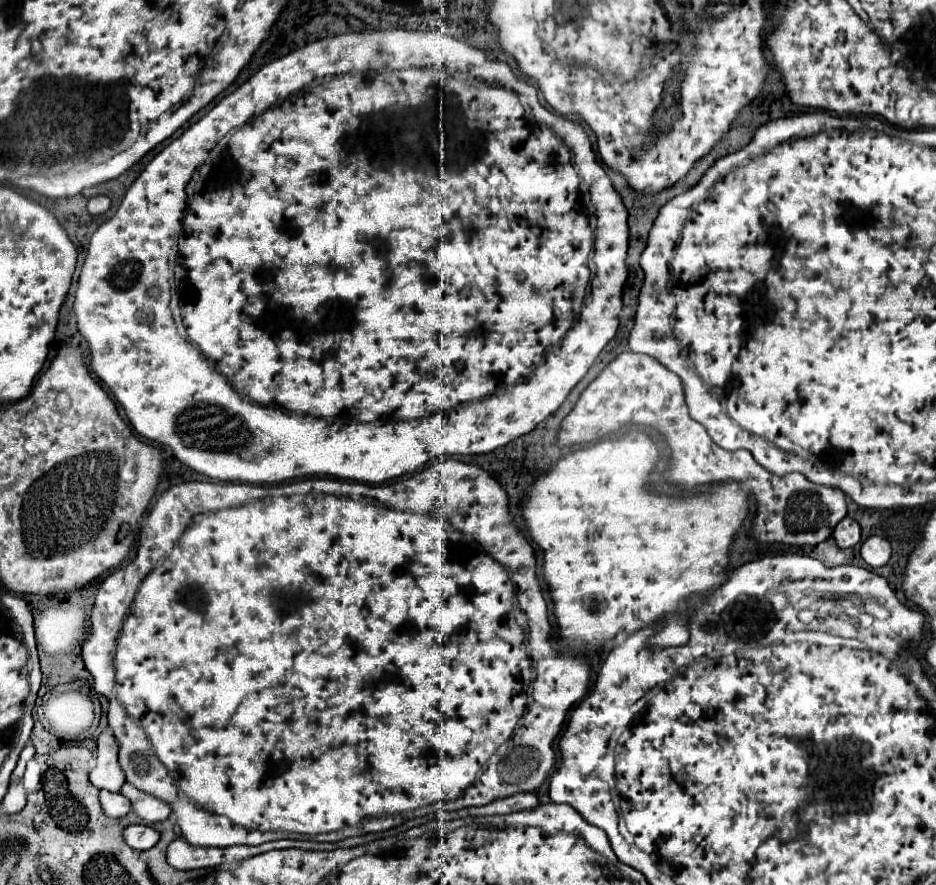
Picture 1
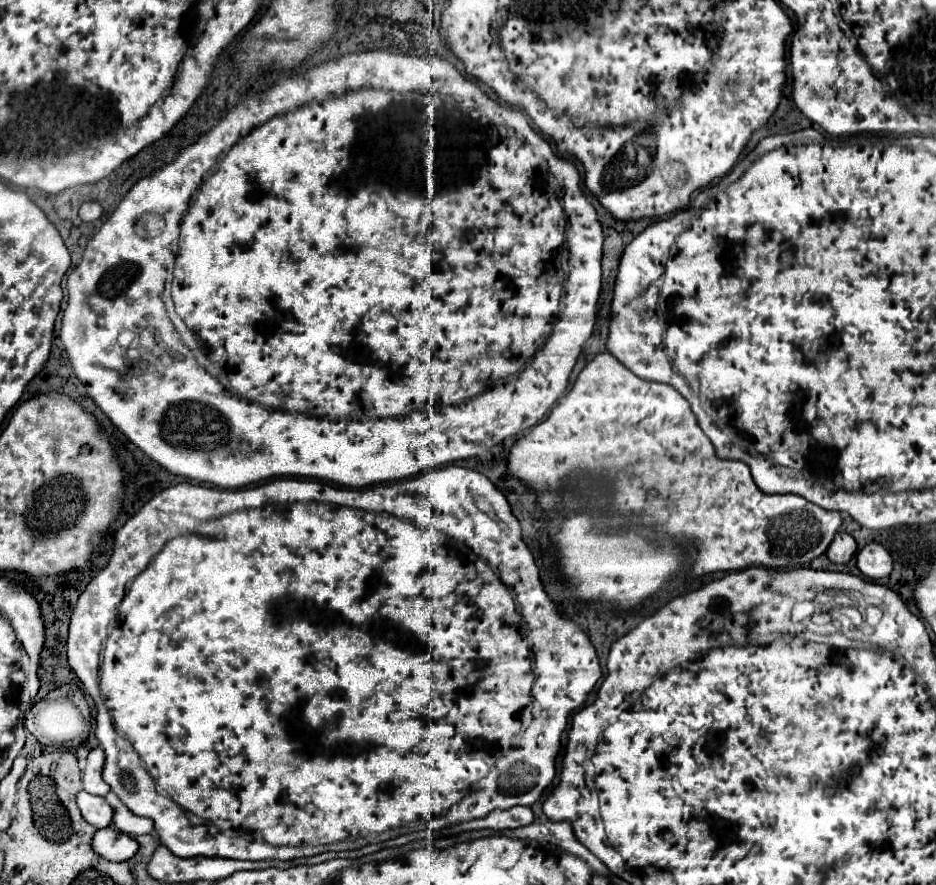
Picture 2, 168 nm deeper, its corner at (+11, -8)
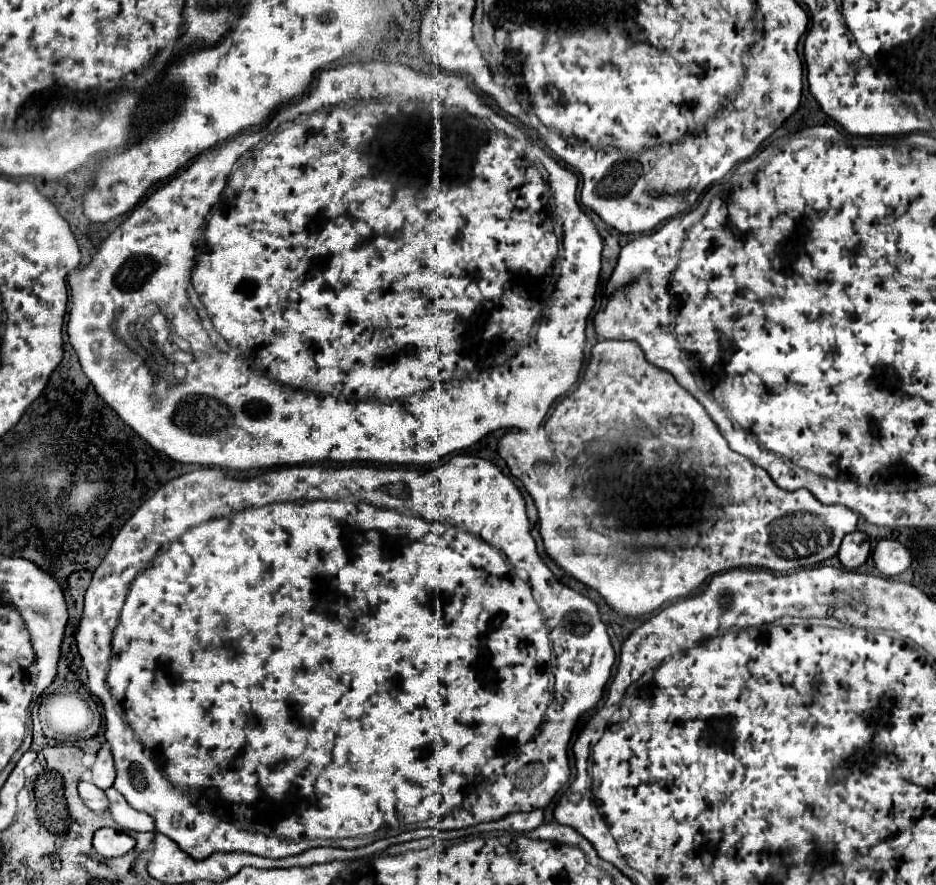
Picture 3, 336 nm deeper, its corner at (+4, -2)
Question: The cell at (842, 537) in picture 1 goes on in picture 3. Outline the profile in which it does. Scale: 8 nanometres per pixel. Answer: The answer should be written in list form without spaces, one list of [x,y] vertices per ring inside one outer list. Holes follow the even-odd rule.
[[[853,531],[843,537],[843,543],[839,547],[837,557],[841,559],[845,569],[857,569],[867,561],[869,551],[871,551],[869,537],[861,531]]]

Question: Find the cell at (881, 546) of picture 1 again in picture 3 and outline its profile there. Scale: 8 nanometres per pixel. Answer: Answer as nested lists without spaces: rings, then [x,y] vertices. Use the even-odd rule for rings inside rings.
[[[883,539],[873,547],[873,561],[883,575],[895,577],[911,565],[911,553],[899,541]]]

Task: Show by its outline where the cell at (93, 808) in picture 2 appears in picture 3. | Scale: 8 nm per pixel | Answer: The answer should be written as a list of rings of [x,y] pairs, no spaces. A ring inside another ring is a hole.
[[[81,781],[81,783],[79,783],[79,795],[81,795],[81,799],[85,801],[85,805],[91,807],[93,811],[97,811],[97,813],[109,809],[107,795],[105,795],[99,787],[95,787],[93,783],[89,783],[89,781]]]

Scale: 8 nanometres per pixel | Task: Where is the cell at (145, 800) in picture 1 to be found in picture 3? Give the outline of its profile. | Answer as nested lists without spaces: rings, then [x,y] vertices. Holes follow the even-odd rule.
[[[109,787],[105,791],[107,799],[109,799],[109,813],[113,815],[113,819],[119,823],[119,827],[123,831],[155,831],[155,821],[151,815],[141,813],[137,809],[133,809],[117,789]]]

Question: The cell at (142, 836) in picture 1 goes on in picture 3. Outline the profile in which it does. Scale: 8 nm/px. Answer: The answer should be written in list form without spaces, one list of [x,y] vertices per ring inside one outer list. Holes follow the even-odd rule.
[[[103,827],[93,837],[93,847],[101,857],[121,857],[135,849],[135,839],[127,833],[119,833],[115,829]]]

